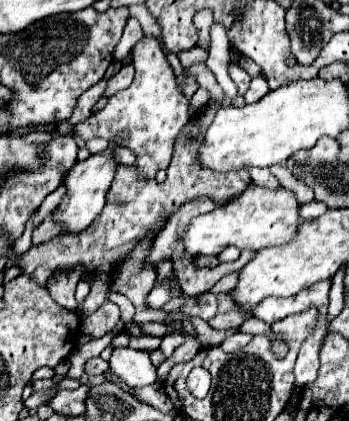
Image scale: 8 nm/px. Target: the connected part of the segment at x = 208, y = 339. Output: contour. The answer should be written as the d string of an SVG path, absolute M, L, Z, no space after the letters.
M181 313L174 314L174 317L179 319L188 319L191 323L194 323L194 327L198 329L198 335L200 335L200 343L202 343L202 347L218 347L218 345L222 345L222 341L226 339L226 337L230 337L230 335L234 335L238 329L230 329L230 331L216 331L216 329L212 329L204 319L199 317L191 318Z

